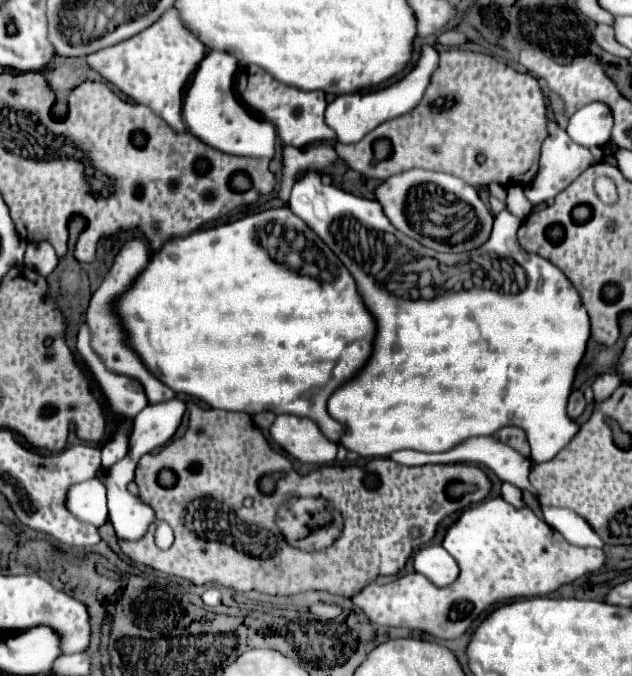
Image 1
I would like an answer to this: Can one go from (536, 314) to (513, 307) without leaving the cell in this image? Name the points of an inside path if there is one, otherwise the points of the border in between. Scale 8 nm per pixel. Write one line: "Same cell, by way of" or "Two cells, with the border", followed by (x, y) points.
Same cell, by way of (523, 313)

